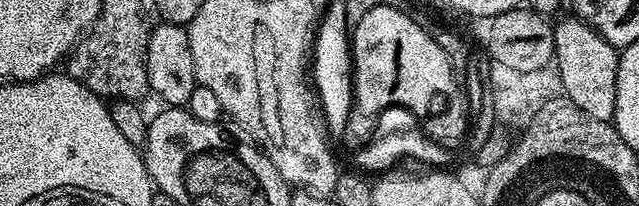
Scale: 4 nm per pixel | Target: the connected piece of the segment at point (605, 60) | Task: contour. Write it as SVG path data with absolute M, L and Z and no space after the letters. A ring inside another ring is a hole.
M575 17L555 20L554 45L554 68L560 74L563 94L592 120L611 120L616 108L616 78L620 60L617 48L610 46L589 23Z

